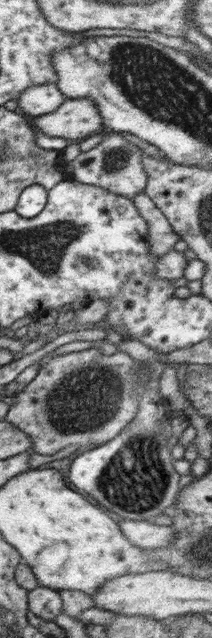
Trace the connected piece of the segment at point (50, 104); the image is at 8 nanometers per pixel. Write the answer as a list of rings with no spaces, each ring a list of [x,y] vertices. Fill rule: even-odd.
[[[51,83],[30,87],[17,102],[24,113],[34,118],[54,113],[61,102],[66,100],[66,96],[59,92],[54,83]]]

